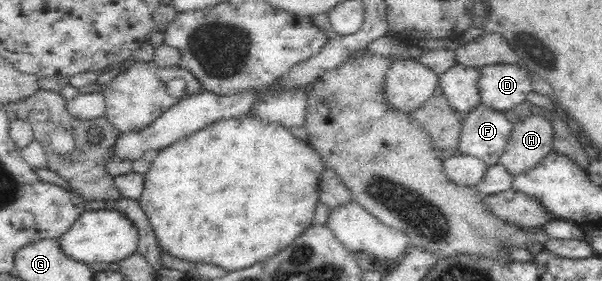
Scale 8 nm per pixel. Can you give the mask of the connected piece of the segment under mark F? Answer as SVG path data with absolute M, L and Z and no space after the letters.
M480 104L462 119L457 151L493 167L500 163L513 126L503 112L492 111Z

